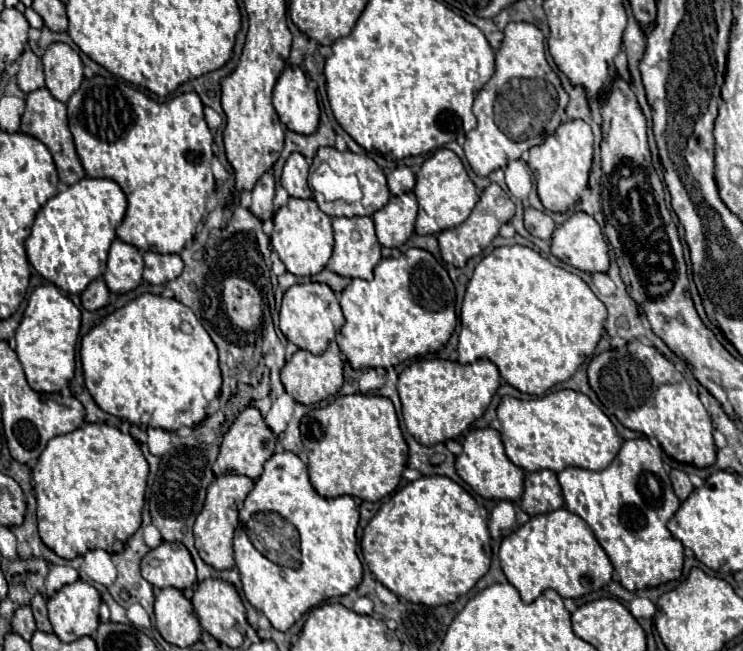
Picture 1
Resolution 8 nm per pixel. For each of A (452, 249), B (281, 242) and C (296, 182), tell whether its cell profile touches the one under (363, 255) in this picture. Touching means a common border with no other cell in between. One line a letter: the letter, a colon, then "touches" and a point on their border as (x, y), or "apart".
A: apart
B: touches (333, 244)
C: apart

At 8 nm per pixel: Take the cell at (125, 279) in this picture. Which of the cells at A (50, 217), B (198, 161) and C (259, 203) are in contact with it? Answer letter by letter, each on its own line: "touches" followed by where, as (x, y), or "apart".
A: touches (107, 256)
B: touches (130, 244)
C: apart

